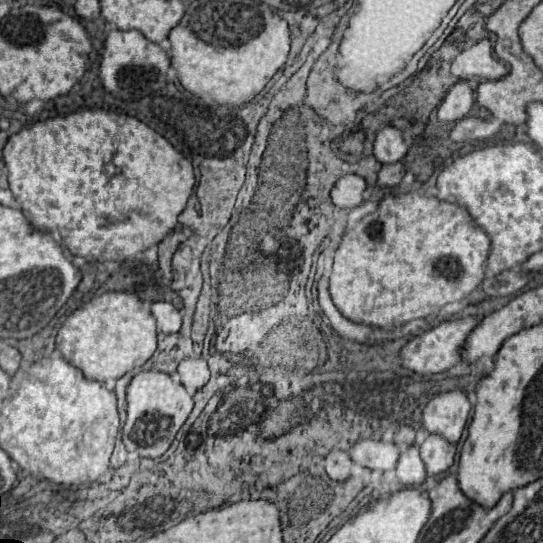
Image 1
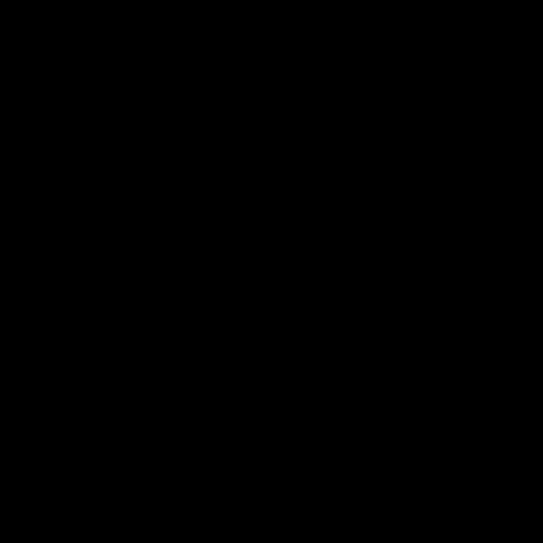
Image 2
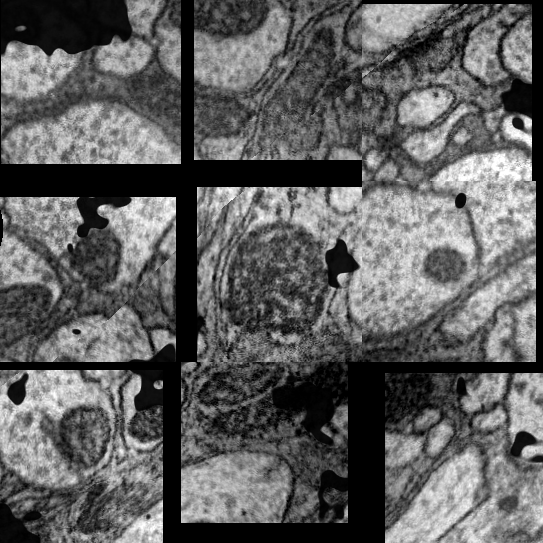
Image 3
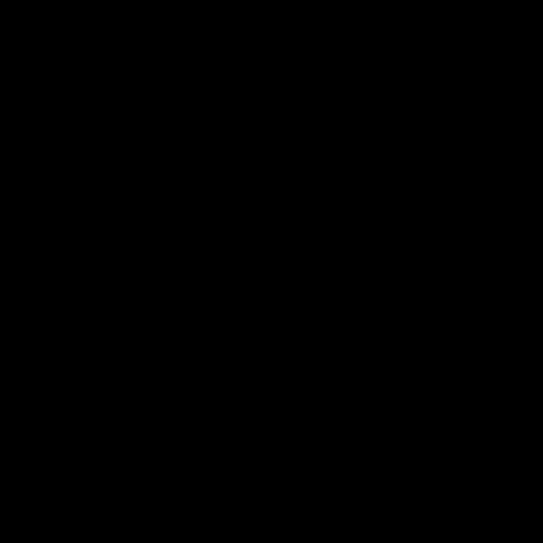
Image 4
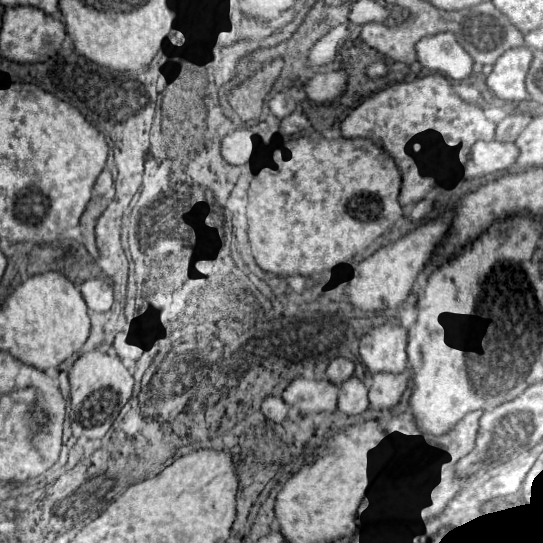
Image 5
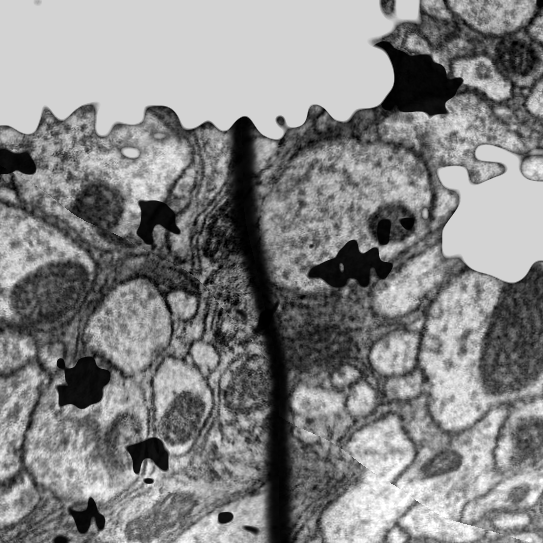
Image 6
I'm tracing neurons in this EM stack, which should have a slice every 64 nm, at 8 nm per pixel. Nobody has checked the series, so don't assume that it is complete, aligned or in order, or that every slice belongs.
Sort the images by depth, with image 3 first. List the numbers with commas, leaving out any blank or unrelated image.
3, 6, 5, 1

